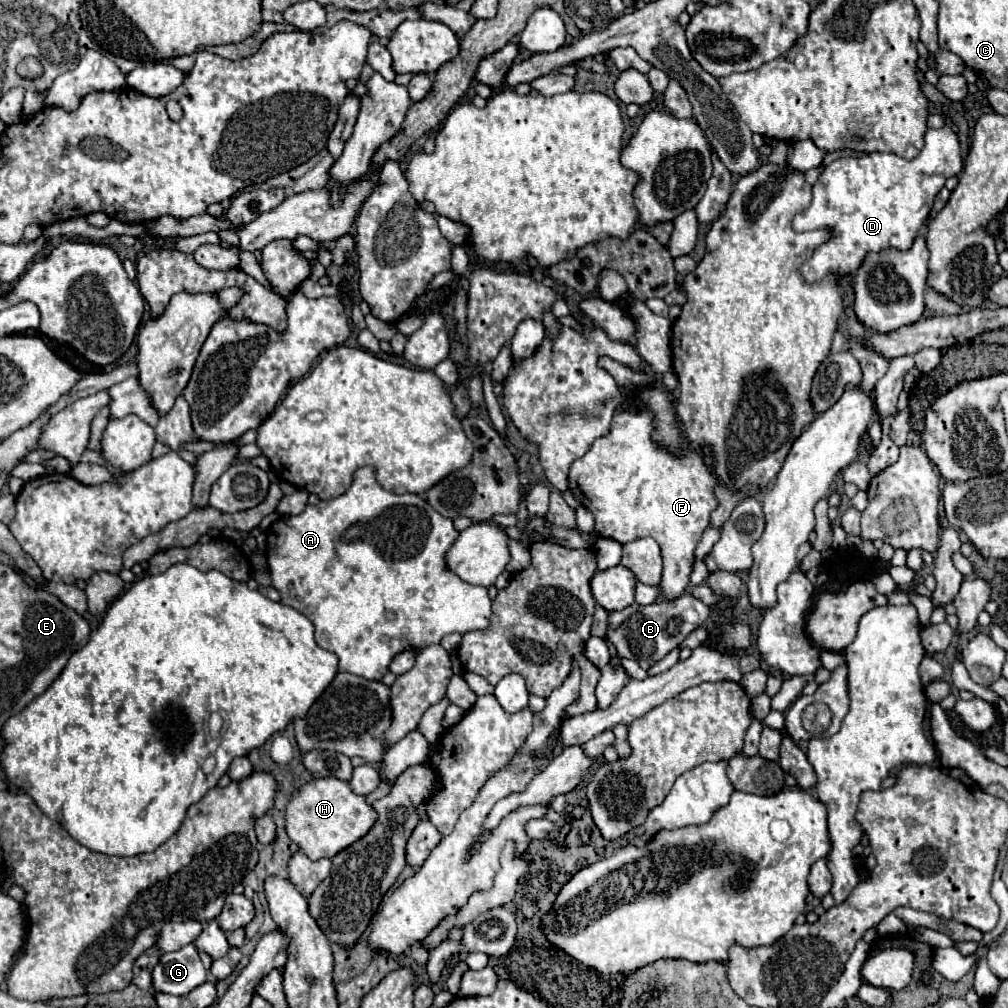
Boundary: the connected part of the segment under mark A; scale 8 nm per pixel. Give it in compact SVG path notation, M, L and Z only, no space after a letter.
M366 466L358 468L354 472L350 488L342 496L338 496L334 500L318 502L316 506L308 504L306 510L298 516L280 516L266 530L266 536L268 536L268 540L266 540L268 542L268 546L266 546L268 572L270 572L270 578L272 578L272 586L282 596L280 602L290 604L292 608L296 608L298 612L302 612L304 616L310 618L310 622L316 628L316 644L338 656L338 670L340 672L350 672L350 674L362 676L366 680L380 680L388 672L388 664L398 652L402 652L402 650L422 650L430 644L438 644L444 634L450 634L450 632L466 634L470 630L482 630L490 624L490 596L488 596L488 590L484 586L474 586L474 584L468 584L468 582L460 580L444 564L446 550L458 538L458 532L456 532L452 520L446 518L446 516L440 516L420 494L394 494L394 492L384 490L374 480L372 468L366 468Z

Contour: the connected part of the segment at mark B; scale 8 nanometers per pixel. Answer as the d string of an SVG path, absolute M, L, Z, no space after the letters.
M682 594L674 600L660 600L648 606L630 604L624 610L608 614L606 636L620 652L620 658L636 660L644 670L648 670L654 662L670 654L692 630L702 626L708 616L710 608L692 594Z

